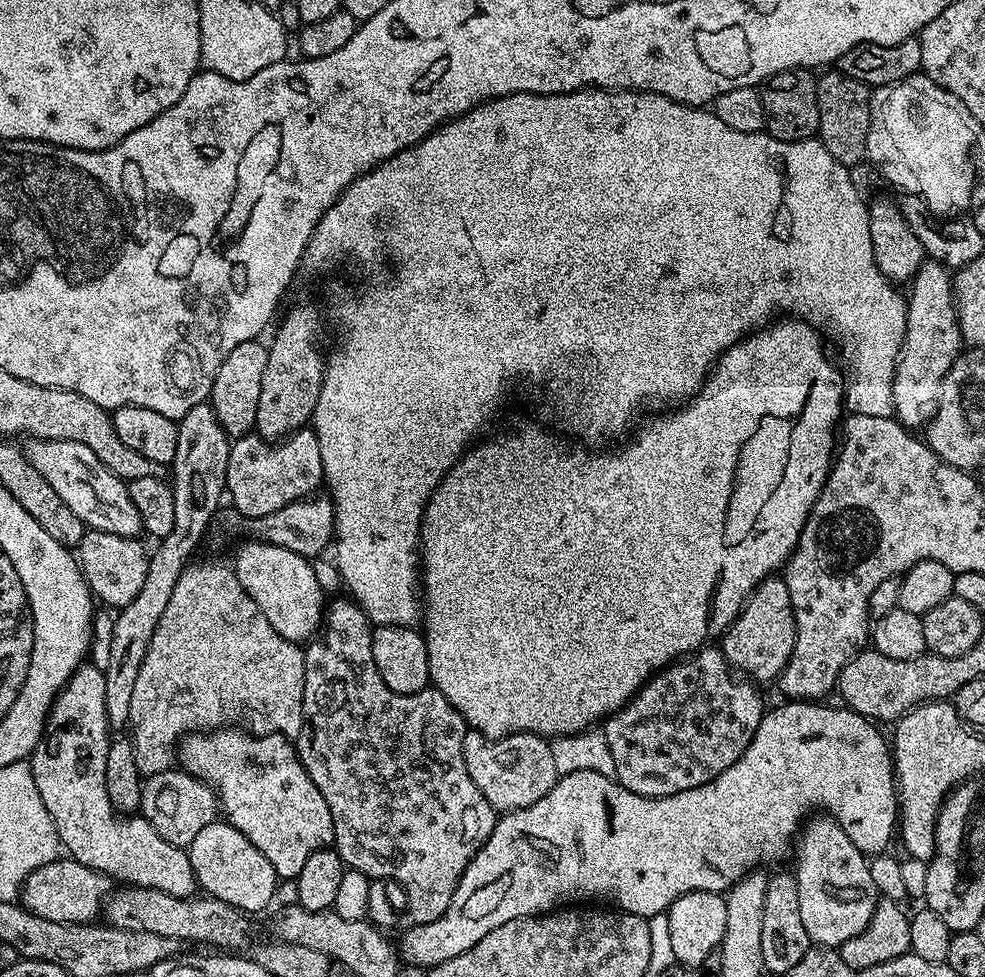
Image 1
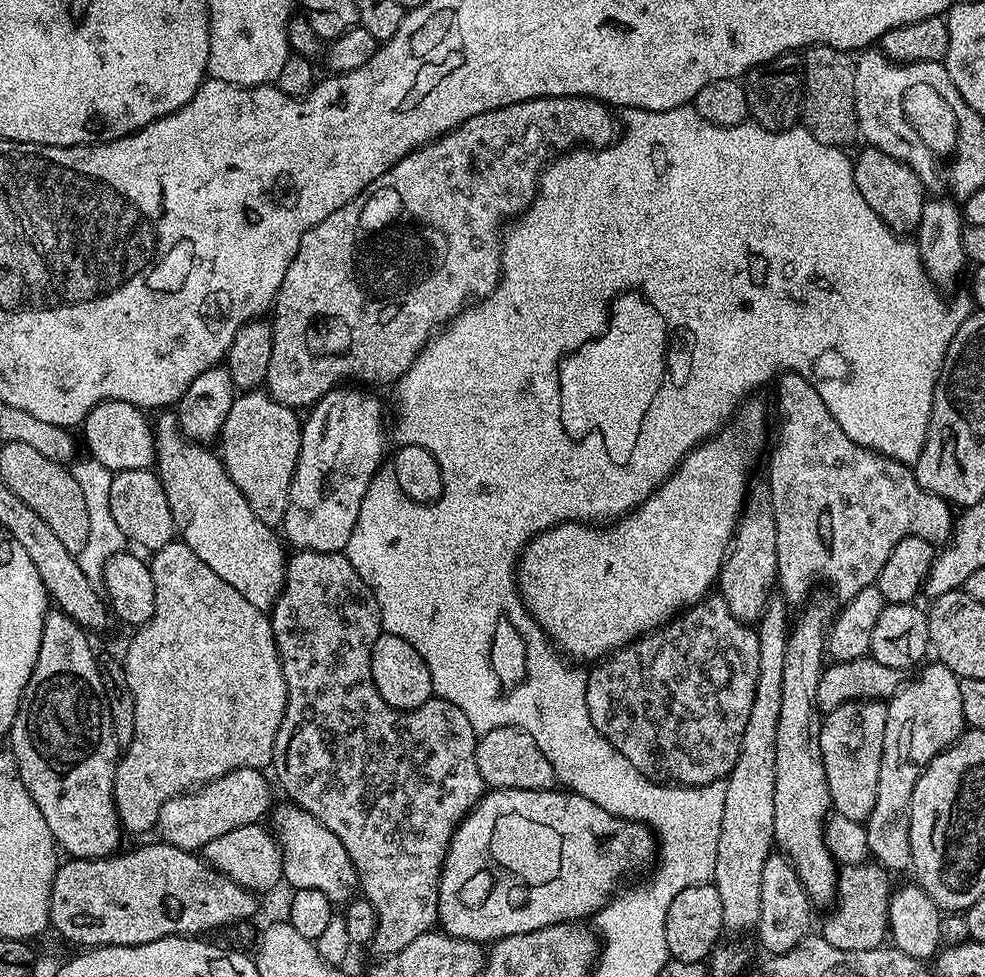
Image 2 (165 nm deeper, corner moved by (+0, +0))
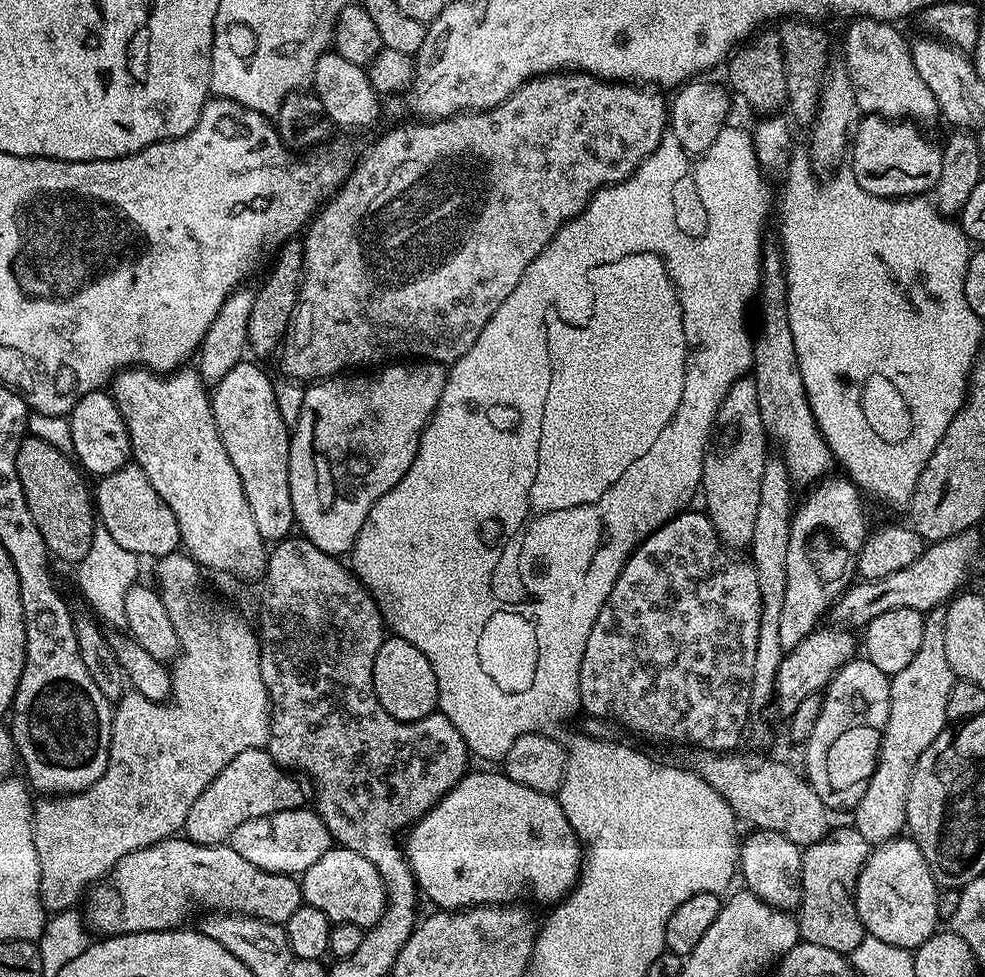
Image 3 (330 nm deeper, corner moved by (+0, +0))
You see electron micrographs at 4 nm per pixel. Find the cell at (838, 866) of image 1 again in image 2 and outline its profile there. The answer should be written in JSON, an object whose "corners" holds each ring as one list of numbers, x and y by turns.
{"corners":[[809,601,803,605,800,617,795,617,786,642,786,662,782,666,782,710,778,710,778,738,776,739,776,777,774,778,774,844,788,857,808,899,813,905,831,905,838,895,838,865,824,841,824,826,829,819,828,807,833,807,834,797,828,788,826,766,820,749,820,726,822,713,816,706,818,678,826,667,826,637,834,607,828,602]]}

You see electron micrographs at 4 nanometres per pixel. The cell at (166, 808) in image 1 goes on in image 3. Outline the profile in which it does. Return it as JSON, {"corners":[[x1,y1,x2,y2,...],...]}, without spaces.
{"corners":[[264,748,242,750,242,754,198,794,184,819,183,835,195,844,223,844,242,822,250,822,250,818,301,807,305,803,304,788,299,782,295,775,278,767]]}

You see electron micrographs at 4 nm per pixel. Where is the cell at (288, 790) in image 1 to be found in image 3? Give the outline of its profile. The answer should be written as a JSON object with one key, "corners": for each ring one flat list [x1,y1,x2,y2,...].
{"corners":[[333,846,299,877,303,903,322,910,333,924,353,924,362,929,374,927,384,912,384,883,378,870,354,850]]}

